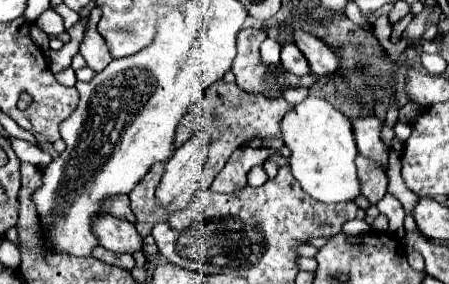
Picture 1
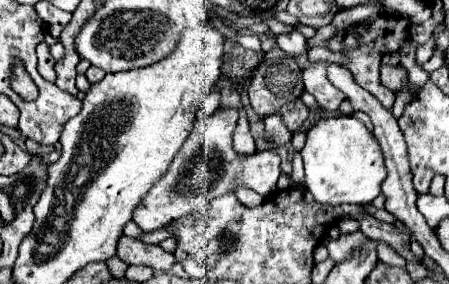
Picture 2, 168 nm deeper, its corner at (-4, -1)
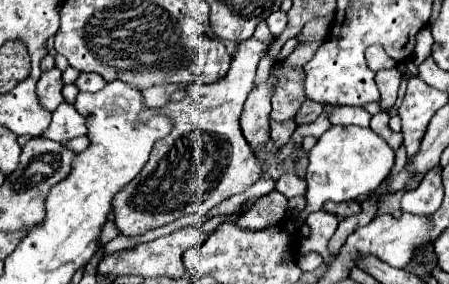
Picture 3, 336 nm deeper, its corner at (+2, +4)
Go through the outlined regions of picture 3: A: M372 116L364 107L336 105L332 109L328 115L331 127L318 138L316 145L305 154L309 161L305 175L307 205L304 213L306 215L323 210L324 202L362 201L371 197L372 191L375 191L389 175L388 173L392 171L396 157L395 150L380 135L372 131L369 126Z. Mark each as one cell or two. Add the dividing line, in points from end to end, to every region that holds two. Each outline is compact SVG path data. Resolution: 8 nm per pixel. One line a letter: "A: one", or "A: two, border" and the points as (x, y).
A: two, border (331, 125), (339, 124), (345, 126), (347, 124), (355, 124), (364, 127), (369, 126)

